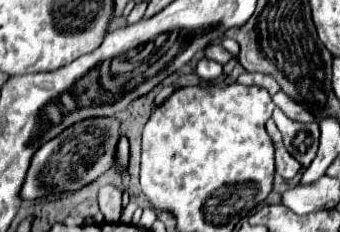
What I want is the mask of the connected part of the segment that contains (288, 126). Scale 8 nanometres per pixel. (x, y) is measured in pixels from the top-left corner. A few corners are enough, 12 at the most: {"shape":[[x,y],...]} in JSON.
{"shape":[[275,109],[287,151],[307,169],[321,135],[317,121],[297,123]]}

